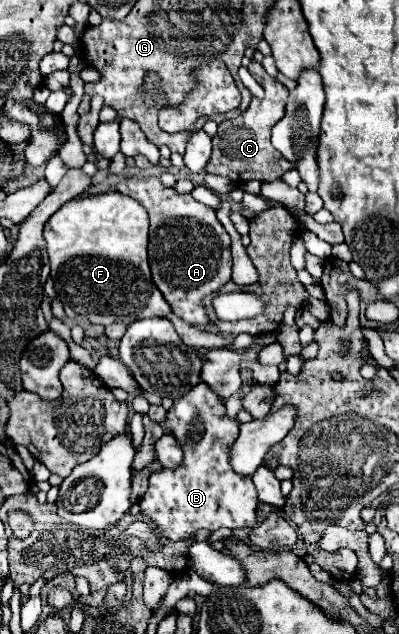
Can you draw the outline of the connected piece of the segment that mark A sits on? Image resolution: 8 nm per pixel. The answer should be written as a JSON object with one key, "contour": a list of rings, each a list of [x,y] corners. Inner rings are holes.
{"contour":[[[126,178],[118,182],[116,190],[132,196],[150,214],[148,256],[152,280],[172,312],[192,326],[206,324],[208,316],[202,298],[218,292],[232,278],[230,236],[218,222],[216,212],[196,202],[190,194],[178,194],[174,188],[162,186],[158,178]]]}

